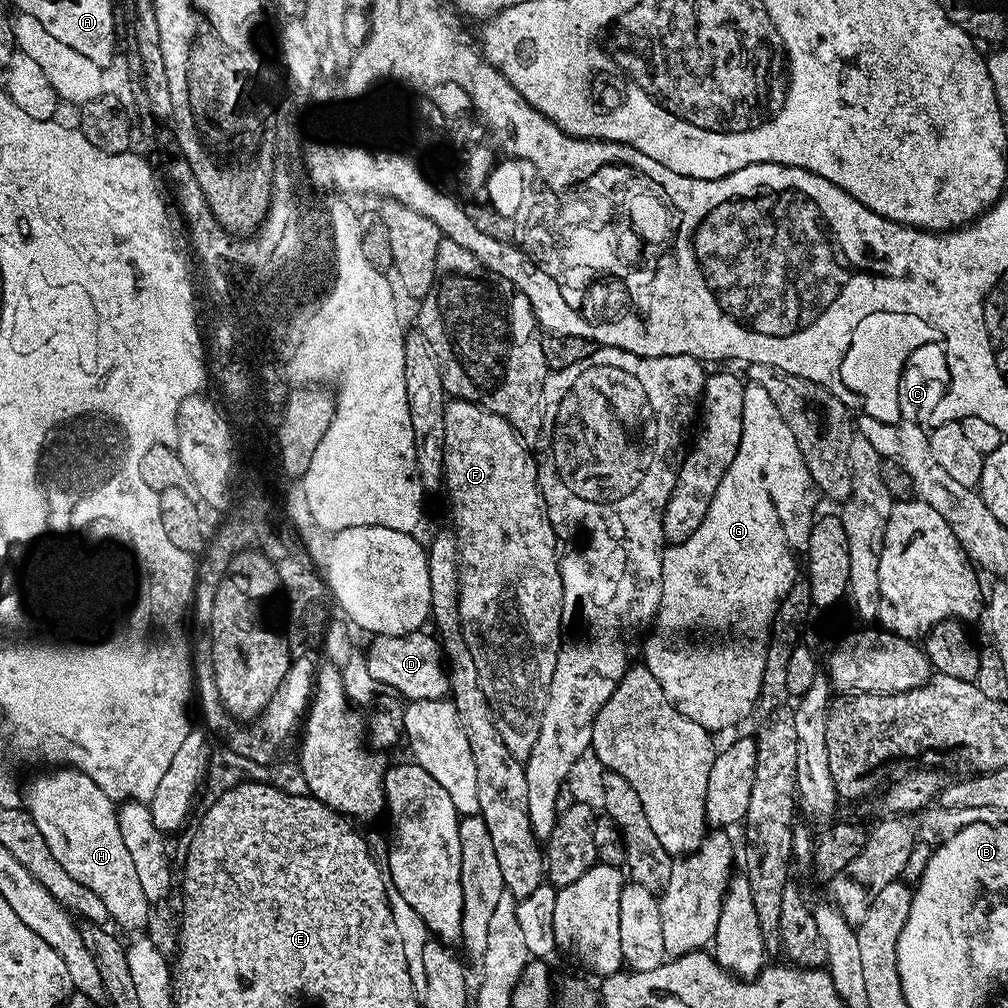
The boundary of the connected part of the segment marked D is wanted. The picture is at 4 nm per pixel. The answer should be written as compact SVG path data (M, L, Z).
M427 631L411 632L404 636L372 636L364 655L368 672L374 680L386 683L395 693L400 692L407 701L441 700L450 690L448 673L439 641Z

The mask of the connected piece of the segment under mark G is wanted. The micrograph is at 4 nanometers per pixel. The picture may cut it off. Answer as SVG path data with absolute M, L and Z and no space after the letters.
M745 383L742 394L742 442L738 446L738 454L734 462L730 462L730 470L726 470L710 502L710 510L706 510L706 518L702 518L702 526L698 526L698 530L694 530L694 534L690 534L690 538L686 538L681 544L668 544L664 549L660 608L656 611L654 627L647 633L649 636L644 644L642 660L643 667L648 668L654 678L658 678L658 686L662 686L668 703L713 734L719 734L723 728L732 728L735 724L742 723L747 716L749 719L753 715L756 699L762 690L762 670L766 670L766 650L772 619L782 597L797 583L796 552L803 553L808 547L810 530L817 515L816 500L818 501L818 489L810 478L810 470L806 470L804 459L798 450L798 442L794 442L794 434L790 434L790 426L786 426L782 414L778 414L778 406L770 402L770 394L766 394L760 384Z

